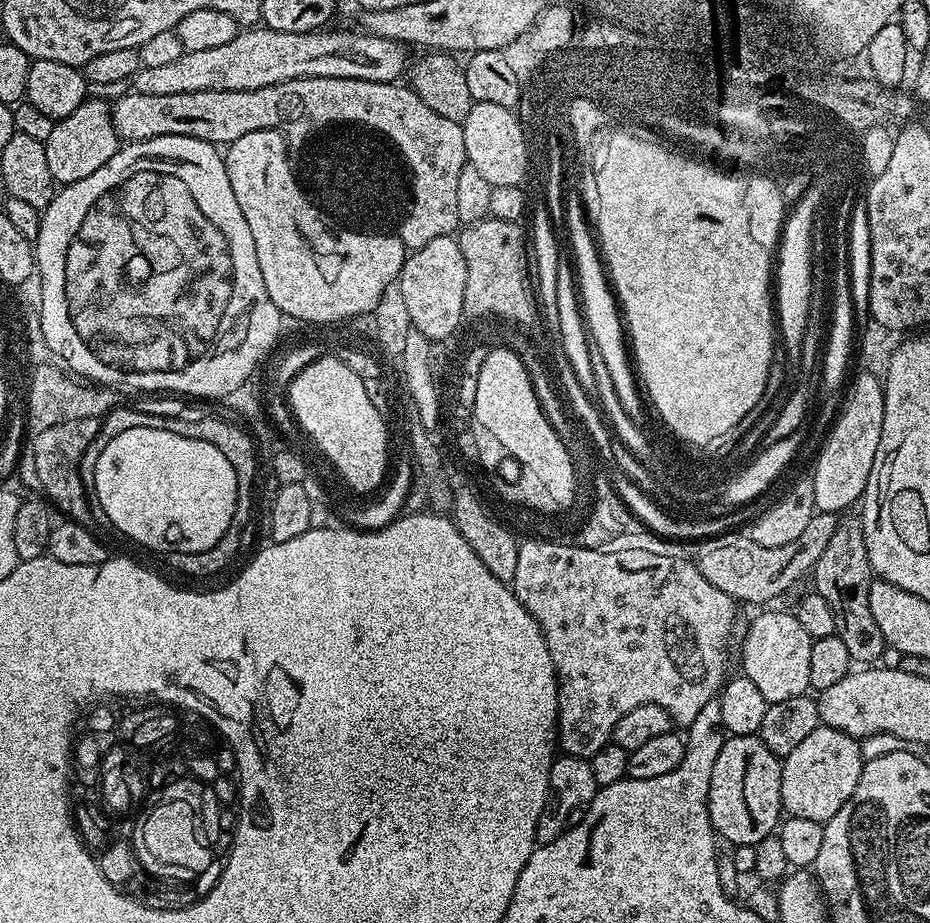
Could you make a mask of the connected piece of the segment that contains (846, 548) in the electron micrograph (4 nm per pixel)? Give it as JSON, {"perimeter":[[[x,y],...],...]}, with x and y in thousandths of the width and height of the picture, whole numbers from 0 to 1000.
{"perimeter":[[[904,562],[899,569],[884,605],[880,605],[877,614],[871,621],[871,628],[877,632],[875,641],[888,650],[897,667],[898,689],[905,691],[917,717],[925,722],[938,722],[953,705],[953,697],[944,676],[935,661],[935,635],[940,621],[933,608],[929,570],[924,562]]]}

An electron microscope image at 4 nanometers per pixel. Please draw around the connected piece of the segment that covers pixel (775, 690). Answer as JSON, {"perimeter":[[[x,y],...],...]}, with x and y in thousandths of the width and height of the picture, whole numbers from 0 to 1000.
{"perimeter":[[[817,661],[813,668],[804,676],[804,686],[800,689],[800,699],[796,702],[796,719],[798,730],[815,743],[819,756],[824,756],[827,763],[845,761],[845,756],[858,756],[870,749],[871,739],[871,700],[874,692],[867,687],[866,679],[858,674],[858,670],[851,662],[826,663],[830,661]]]}

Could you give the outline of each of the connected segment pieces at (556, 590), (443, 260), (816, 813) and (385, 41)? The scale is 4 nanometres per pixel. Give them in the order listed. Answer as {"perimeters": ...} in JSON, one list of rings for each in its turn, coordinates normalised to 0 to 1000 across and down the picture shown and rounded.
{"perimeters":[[[[568,583],[560,588],[557,596],[557,614],[553,618],[553,626],[548,629],[551,642],[557,648],[557,652],[561,652],[563,660],[570,664],[578,674],[578,678],[583,683],[583,687],[587,691],[587,704],[591,704],[591,713],[596,719],[598,727],[598,739],[600,741],[600,774],[598,775],[598,791],[600,794],[600,810],[608,819],[627,819],[635,821],[639,817],[643,817],[643,813],[647,813],[647,808],[656,805],[658,791],[665,778],[669,778],[669,774],[677,774],[677,769],[682,769],[682,765],[695,765],[696,763],[706,763],[716,769],[716,774],[720,774],[724,785],[730,787],[732,790],[739,791],[746,782],[746,778],[751,778],[751,772],[755,770],[755,765],[759,765],[759,761],[771,757],[772,751],[781,736],[778,729],[778,701],[783,698],[783,688],[787,685],[787,675],[791,672],[791,659],[794,660],[792,651],[785,648],[785,644],[776,644],[776,639],[772,639],[772,635],[763,635],[763,631],[759,631],[759,626],[755,626],[755,622],[751,619],[747,610],[743,606],[730,607],[727,602],[713,602],[710,598],[700,598],[697,594],[671,594],[675,592],[667,592],[661,596],[642,596],[639,594],[625,594],[623,588],[615,587],[599,587],[596,585],[581,585]]],[[[489,255],[467,258],[467,262],[458,262],[458,267],[440,272],[434,278],[428,311],[443,346],[443,354],[449,356],[461,371],[473,371],[480,360],[491,359],[499,347],[498,327],[501,319],[501,280],[495,270],[494,259]]],[[[885,787],[876,789],[862,804],[858,804],[858,809],[849,813],[849,817],[842,820],[839,833],[841,834],[841,869],[843,870],[842,879],[847,884],[854,886],[871,886],[871,891],[886,893],[918,860],[918,852],[923,852],[923,843],[929,833],[929,822],[925,820],[925,802],[919,797],[910,795],[905,791],[887,789]]],[[[276,28],[266,33],[255,34],[252,46],[242,46],[239,50],[232,51],[230,54],[209,54],[208,56],[199,56],[196,63],[191,63],[191,67],[183,67],[183,72],[161,72],[160,74],[152,73],[149,78],[140,87],[141,94],[145,99],[153,102],[200,102],[201,100],[222,100],[231,98],[234,100],[246,100],[247,98],[277,98],[282,93],[295,93],[299,89],[312,89],[316,85],[381,85],[382,87],[392,87],[394,89],[415,89],[416,91],[429,88],[430,81],[435,81],[437,70],[440,68],[439,56],[440,53],[435,49],[430,48],[426,43],[419,41],[411,41],[403,39],[390,33],[382,33],[383,35],[353,35],[357,33],[345,33],[342,35],[326,35],[325,37],[308,37],[299,33],[290,33],[283,28]]]]}

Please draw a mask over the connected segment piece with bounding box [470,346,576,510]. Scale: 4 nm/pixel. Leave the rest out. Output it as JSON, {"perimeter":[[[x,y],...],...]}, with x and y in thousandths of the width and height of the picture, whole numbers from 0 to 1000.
{"perimeter":[[[529,375],[525,379],[520,390],[517,389],[514,394],[517,399],[515,421],[505,429],[510,436],[511,458],[523,462],[544,483],[547,495],[555,497],[562,510],[581,523],[581,529],[589,536],[591,545],[599,546],[604,550],[602,553],[614,551],[619,533],[617,499],[613,496],[604,475],[600,475],[596,462],[591,462],[574,427],[574,418],[566,397],[549,376]]]}

